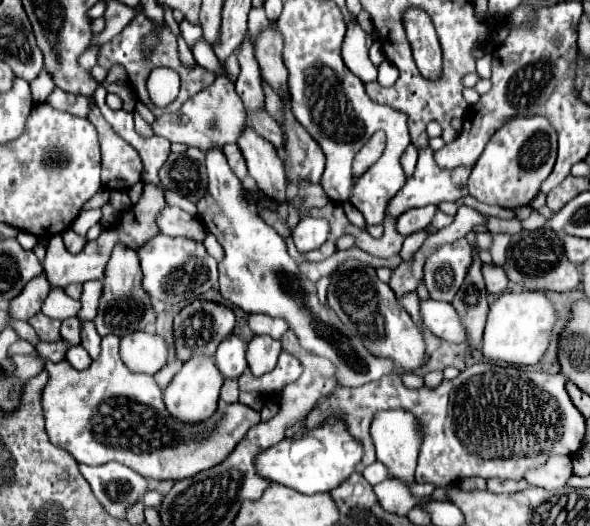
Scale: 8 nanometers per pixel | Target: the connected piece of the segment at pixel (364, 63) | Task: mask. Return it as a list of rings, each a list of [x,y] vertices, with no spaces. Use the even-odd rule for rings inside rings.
[[[353,23],[347,29],[343,41],[343,61],[349,67],[349,71],[355,73],[363,83],[377,79],[377,67],[371,63],[367,55],[367,33],[359,27],[359,23]]]

